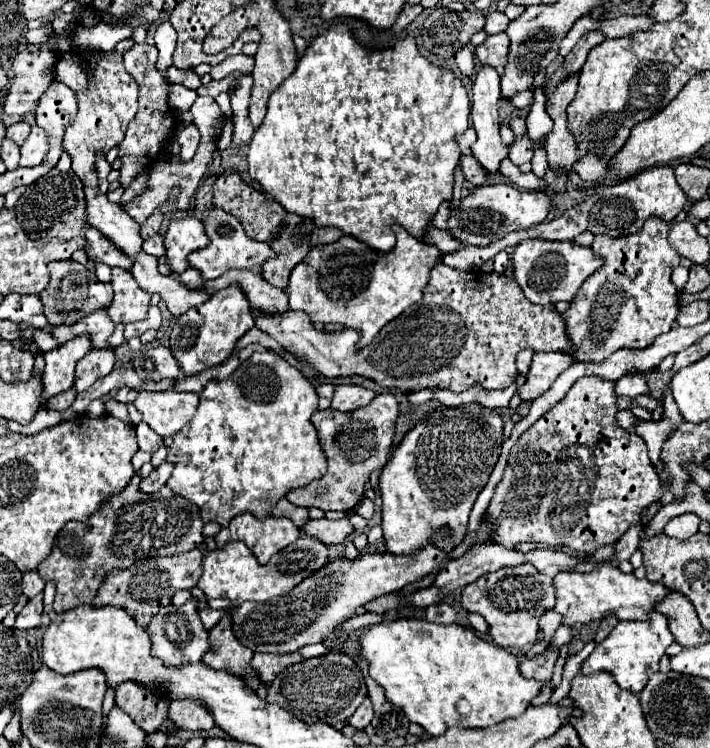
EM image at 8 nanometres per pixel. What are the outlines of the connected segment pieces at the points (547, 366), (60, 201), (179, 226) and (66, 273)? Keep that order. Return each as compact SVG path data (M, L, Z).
M536 352L530 374L526 376L526 384L520 388L522 400L534 400L542 396L552 382L558 378L560 372L570 368L574 364L574 358L566 352Z
M52 168L46 176L38 178L34 184L30 184L24 190L14 210L20 226L24 226L24 232L34 240L36 238L60 238L60 240L80 238L82 226L86 226L84 184L72 170L60 172L58 168Z
M194 216L174 218L164 236L166 258L170 264L170 270L176 274L184 272L184 268L188 268L186 256L192 250L204 248L206 244L208 244L208 236L204 232L204 224L198 218Z
M64 260L64 262L50 262L50 282L48 286L40 292L40 298L44 302L44 314L48 314L48 320L52 324L60 322L76 322L76 318L82 318L88 314L88 310L98 310L100 306L110 306L112 304L112 286L102 284L86 266L74 262L74 260Z

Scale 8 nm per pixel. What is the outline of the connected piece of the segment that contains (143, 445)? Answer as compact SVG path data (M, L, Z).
M146 422L136 424L136 440L138 440L140 450L144 452L156 452L164 444L162 438Z

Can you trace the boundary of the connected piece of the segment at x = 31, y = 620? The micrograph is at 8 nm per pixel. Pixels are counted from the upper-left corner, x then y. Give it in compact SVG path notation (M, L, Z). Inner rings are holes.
M38 594L36 598L30 598L28 604L22 608L22 612L18 614L16 618L16 624L14 628L20 628L20 630L28 630L28 628L38 628L40 624L40 616L42 616L42 594Z

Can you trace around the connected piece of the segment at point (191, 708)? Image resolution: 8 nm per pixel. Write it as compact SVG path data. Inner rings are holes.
M196 698L172 700L170 718L184 730L210 730L214 726L212 712Z

